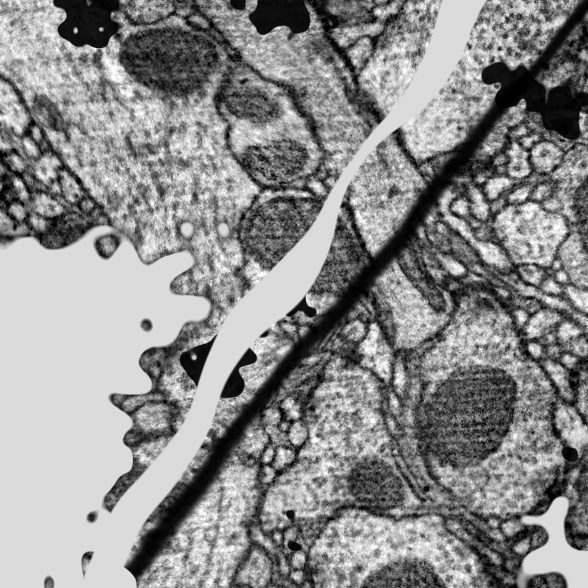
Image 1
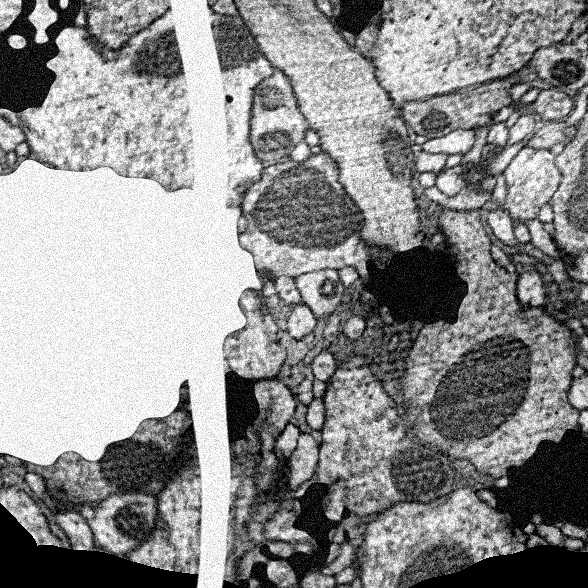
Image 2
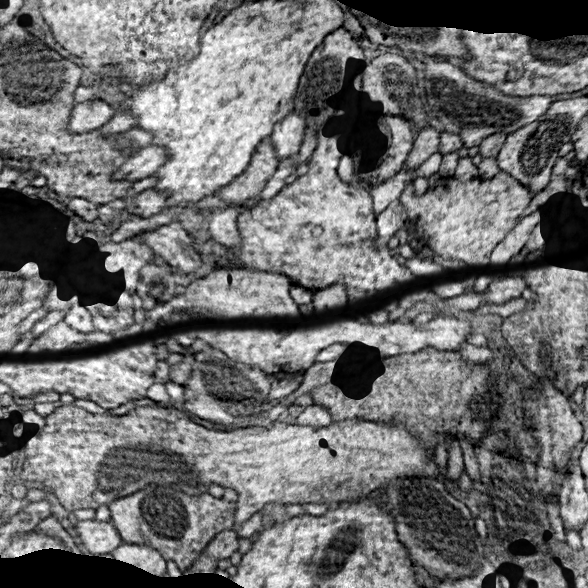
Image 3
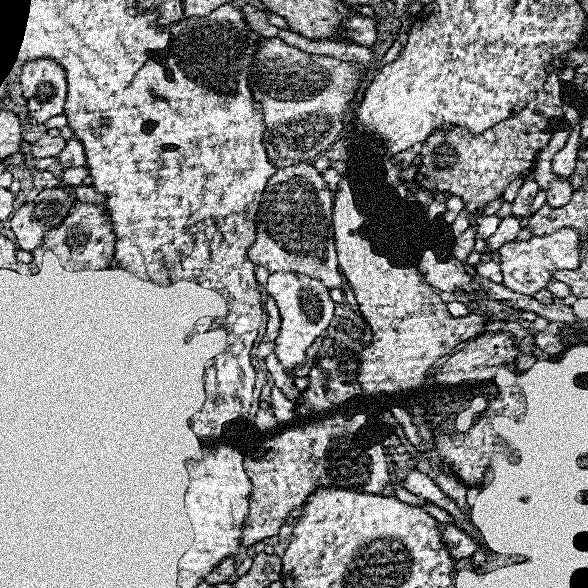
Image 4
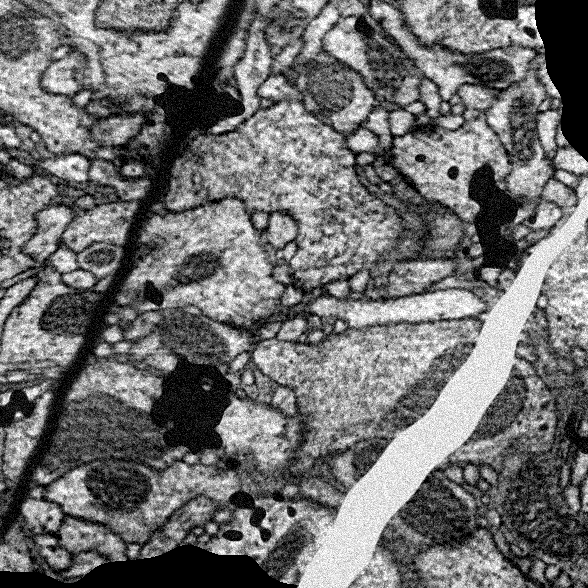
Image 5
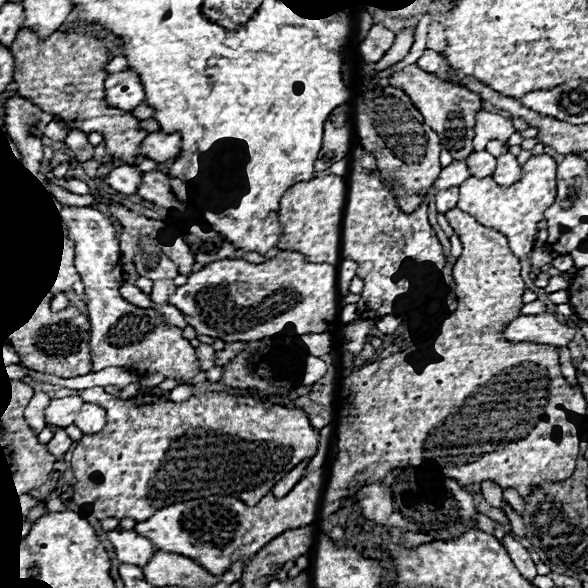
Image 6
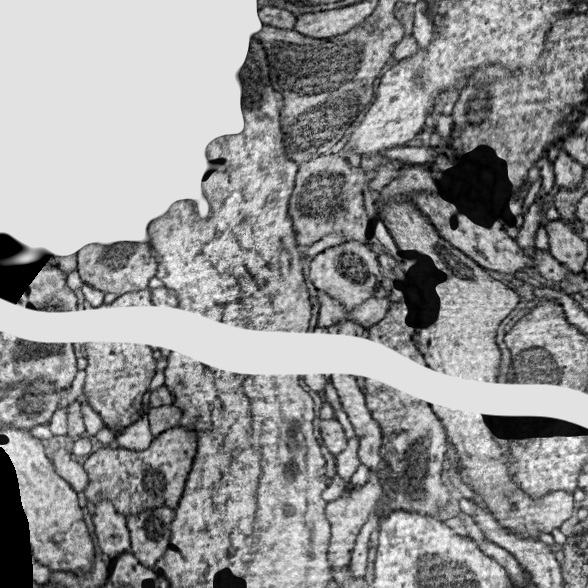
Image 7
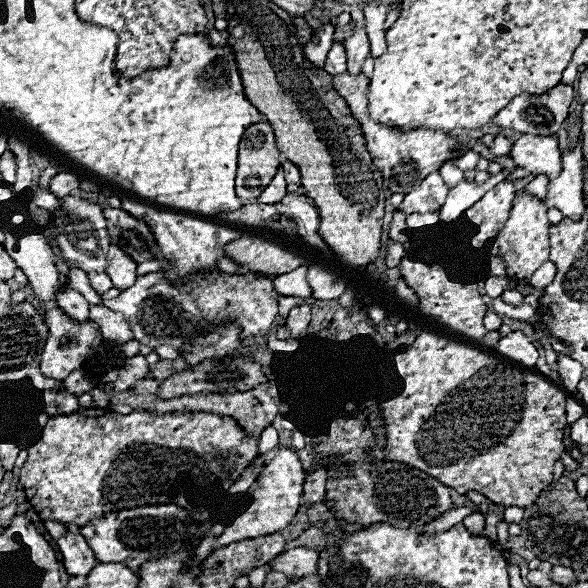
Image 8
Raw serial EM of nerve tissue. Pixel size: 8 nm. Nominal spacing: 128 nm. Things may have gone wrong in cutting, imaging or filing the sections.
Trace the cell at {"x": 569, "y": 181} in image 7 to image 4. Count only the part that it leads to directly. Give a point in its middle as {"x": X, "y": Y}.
{"x": 523, "y": 209}

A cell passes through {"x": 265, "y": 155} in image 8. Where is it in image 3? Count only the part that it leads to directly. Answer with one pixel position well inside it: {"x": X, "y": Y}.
{"x": 264, "y": 162}

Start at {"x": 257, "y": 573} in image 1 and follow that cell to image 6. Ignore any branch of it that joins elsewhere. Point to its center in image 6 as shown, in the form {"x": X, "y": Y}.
{"x": 463, "y": 390}

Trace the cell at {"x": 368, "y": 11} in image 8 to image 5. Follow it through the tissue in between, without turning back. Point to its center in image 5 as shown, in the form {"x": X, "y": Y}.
{"x": 499, "y": 70}

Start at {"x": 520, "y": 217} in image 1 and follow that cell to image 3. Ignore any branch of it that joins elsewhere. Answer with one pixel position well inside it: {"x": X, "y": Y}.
{"x": 530, "y": 151}

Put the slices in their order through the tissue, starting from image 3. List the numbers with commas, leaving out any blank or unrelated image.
3, 5, 6, 8, 2, 1, 4, 7

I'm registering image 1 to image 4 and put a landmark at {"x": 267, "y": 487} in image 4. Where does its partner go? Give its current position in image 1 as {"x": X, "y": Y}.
{"x": 289, "y": 498}

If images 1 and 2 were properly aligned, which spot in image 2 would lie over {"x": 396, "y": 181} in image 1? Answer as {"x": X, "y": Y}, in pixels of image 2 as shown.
{"x": 377, "y": 141}

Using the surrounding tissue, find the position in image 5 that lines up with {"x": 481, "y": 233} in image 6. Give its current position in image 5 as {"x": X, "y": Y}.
{"x": 421, "y": 194}

